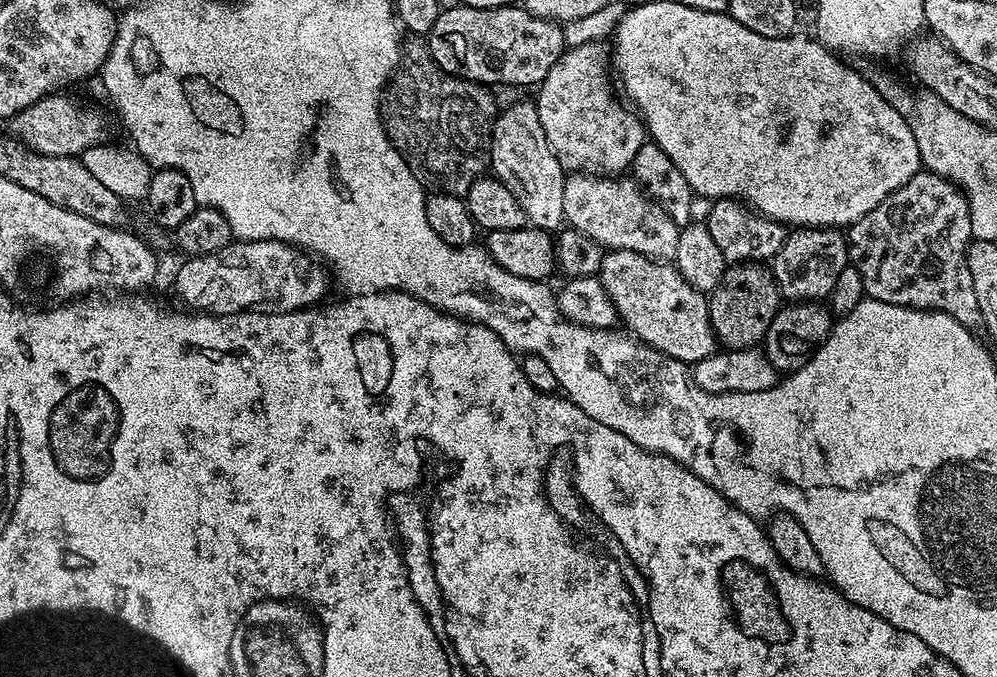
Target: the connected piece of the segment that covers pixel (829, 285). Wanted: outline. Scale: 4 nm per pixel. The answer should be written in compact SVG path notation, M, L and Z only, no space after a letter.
M796 228L789 231L782 250L770 261L772 279L788 302L820 302L834 290L838 274L848 266L848 238L838 228Z

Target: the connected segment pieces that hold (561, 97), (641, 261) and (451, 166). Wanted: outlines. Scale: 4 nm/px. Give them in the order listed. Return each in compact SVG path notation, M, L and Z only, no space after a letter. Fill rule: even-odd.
M584 42L574 48L569 47L568 49L565 49L563 55L561 55L558 62L550 68L549 74L546 74L546 78L543 79L543 82L536 90L538 96L535 96L534 103L538 110L539 122L542 123L542 128L560 128L560 126L564 126L564 128L568 128L568 132L570 132L572 136L578 136L582 141L590 136L590 138L594 138L594 140L641 140L641 142L646 144L648 140L647 128L645 128L640 118L631 109L628 111L624 108L618 108L617 102L614 101L613 96L610 94L610 82L607 78L607 74L608 68L610 72L611 62L612 58L609 47L607 50L607 48L600 42Z
M608 250L604 252L598 275L606 294L612 300L612 305L616 307L617 317L622 324L624 320L623 327L643 344L649 344L654 350L669 356L671 360L689 366L717 351L718 341L716 333L712 331L705 293L698 291L686 278L682 278L675 263L654 260L634 250Z
M427 43L407 45L402 63L391 80L387 81L382 93L380 114L384 121L384 133L392 147L412 165L421 181L439 186L453 194L467 193L469 186L478 176L485 175L490 168L492 150L492 121L498 107L483 84L475 84L462 76L449 76L432 61Z

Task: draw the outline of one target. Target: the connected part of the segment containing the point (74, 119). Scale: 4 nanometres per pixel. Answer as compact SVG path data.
M64 94L44 96L34 106L22 110L11 117L11 135L23 142L28 148L42 155L79 157L87 148L101 143L104 137L104 122L92 108L79 108Z

